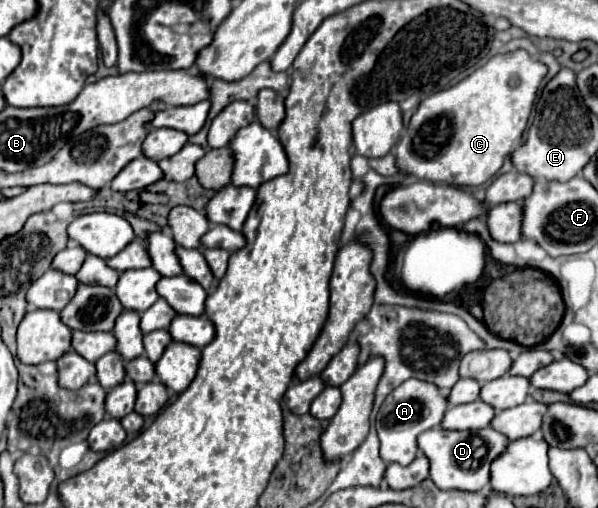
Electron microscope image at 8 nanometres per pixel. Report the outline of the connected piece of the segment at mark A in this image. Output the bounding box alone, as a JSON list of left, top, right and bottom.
[376,379,448,465]

